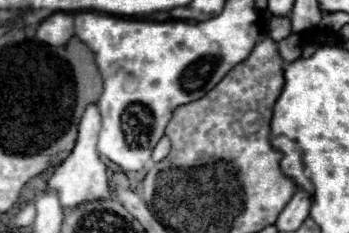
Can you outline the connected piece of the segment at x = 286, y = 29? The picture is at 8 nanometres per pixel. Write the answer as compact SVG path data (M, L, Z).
M272 17L270 23L268 23L268 27L270 27L270 37L274 37L276 41L282 41L282 39L294 35L290 19L284 19L284 17L280 17L280 19Z

